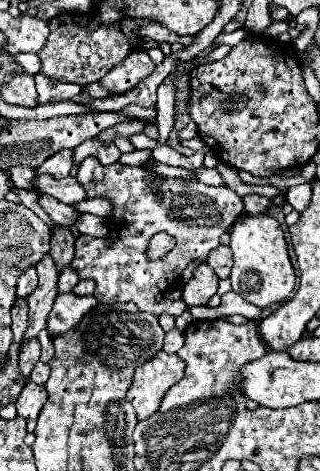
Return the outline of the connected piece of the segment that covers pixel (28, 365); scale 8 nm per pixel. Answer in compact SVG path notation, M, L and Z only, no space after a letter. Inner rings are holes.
M30 339L24 343L24 347L20 349L20 359L18 359L18 367L24 379L30 379L30 373L34 369L34 365L38 363L40 357L40 343L38 339Z

